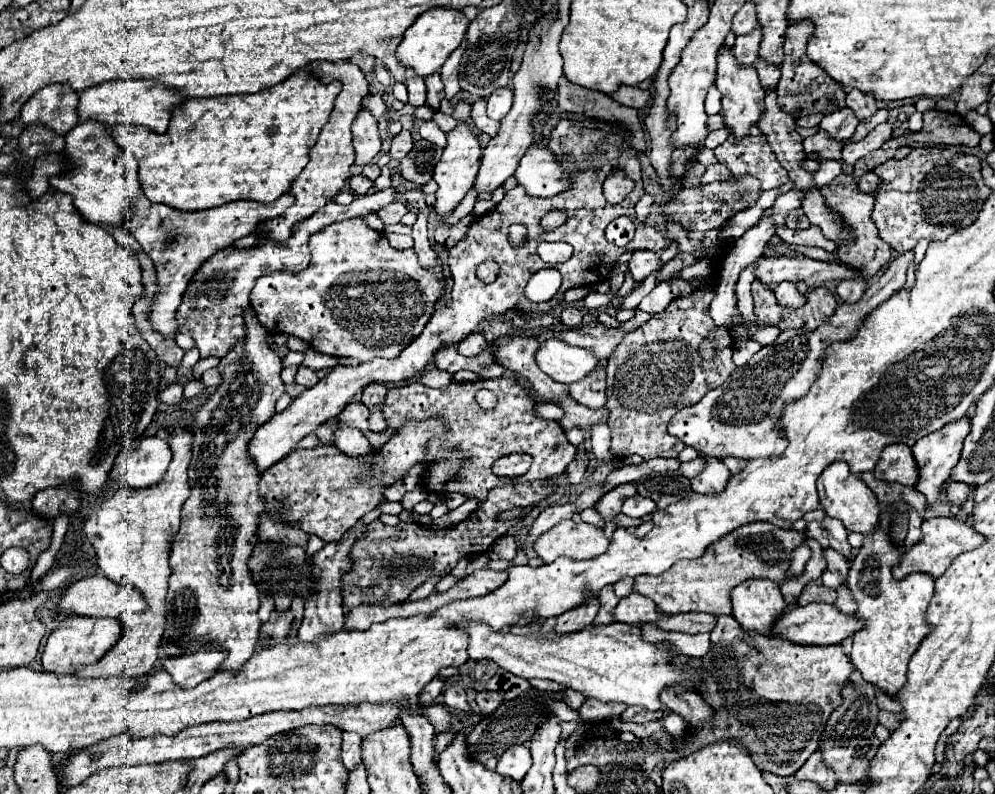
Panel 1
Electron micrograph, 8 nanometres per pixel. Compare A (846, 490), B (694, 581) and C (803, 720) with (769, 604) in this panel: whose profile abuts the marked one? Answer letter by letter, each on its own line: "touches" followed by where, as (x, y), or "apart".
A: apart
B: touches (747, 580)
C: touches (747, 630)

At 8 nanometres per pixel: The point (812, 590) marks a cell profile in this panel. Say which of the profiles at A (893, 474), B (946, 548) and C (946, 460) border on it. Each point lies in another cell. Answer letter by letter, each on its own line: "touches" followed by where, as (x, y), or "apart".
A: apart
B: apart
C: apart

